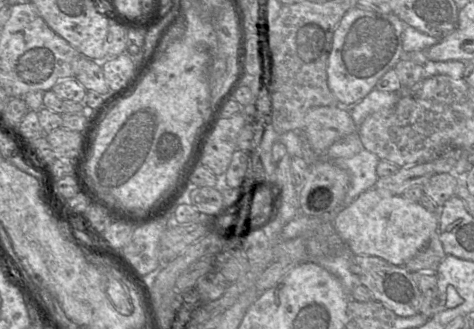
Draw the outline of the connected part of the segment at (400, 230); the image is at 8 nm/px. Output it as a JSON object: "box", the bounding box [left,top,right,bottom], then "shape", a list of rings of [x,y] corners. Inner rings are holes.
{"box":[333,187,438,266],"shape":[[[373,187],[361,193],[336,215],[333,226],[351,254],[375,256],[396,266],[404,264],[437,233],[438,215],[417,202]]]}

